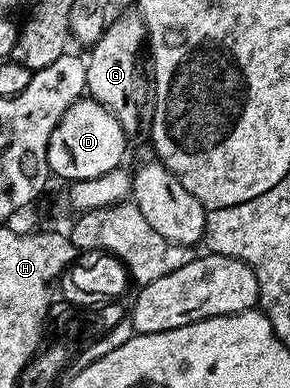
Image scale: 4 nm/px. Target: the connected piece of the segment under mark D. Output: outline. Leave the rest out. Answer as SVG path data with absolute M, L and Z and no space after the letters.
M91 98L75 100L50 134L48 171L53 177L61 176L64 182L98 178L125 163L124 139L124 127L106 106Z

